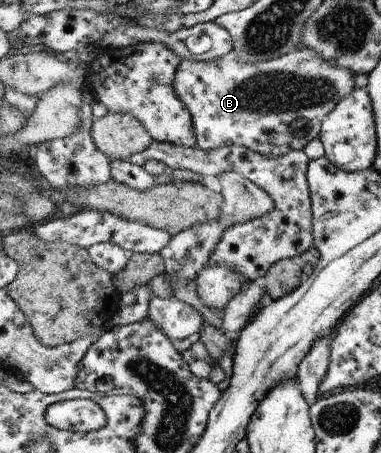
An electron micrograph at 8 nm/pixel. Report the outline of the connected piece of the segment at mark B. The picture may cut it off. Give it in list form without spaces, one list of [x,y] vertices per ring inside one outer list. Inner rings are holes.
[[[306,47],[262,63],[244,63],[232,51],[212,61],[183,59],[175,71],[174,90],[191,112],[200,149],[236,145],[279,158],[291,150],[303,150],[308,142],[319,137],[327,115],[355,90],[354,77],[355,72],[348,71],[348,67],[340,67]]]

